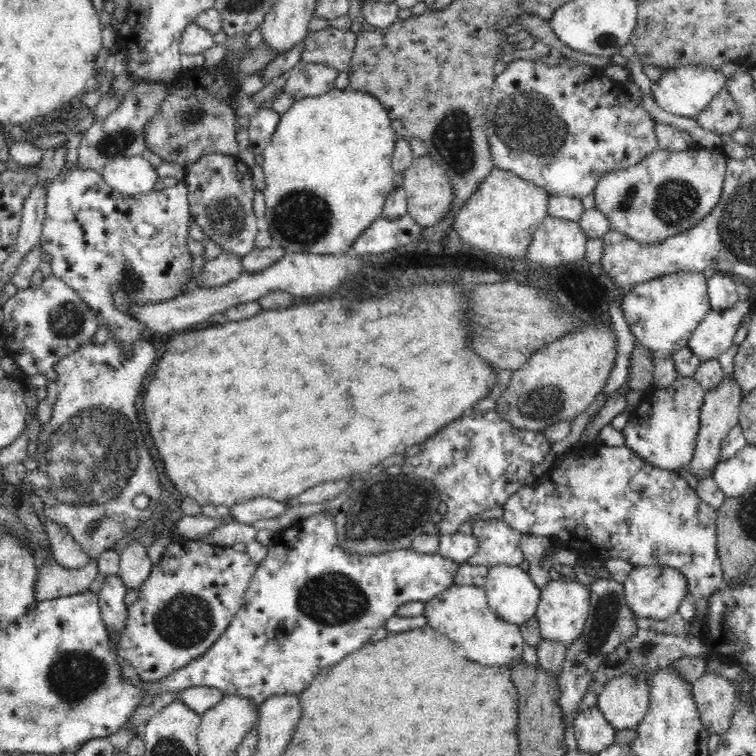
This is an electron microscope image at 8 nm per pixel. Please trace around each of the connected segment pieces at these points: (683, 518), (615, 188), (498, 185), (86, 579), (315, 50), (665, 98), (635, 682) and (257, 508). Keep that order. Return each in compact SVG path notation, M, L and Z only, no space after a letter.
M584 443L576 444L566 454L556 456L552 467L546 475L539 477L532 486L522 486L516 494L508 497L503 504L503 521L510 525L510 528L519 530L522 533L534 534L536 536L549 536L553 544L558 547L576 550L581 555L585 555L592 559L606 561L607 559L622 559L628 561L633 567L638 566L671 566L679 570L685 577L687 582L687 596L690 599L706 598L712 596L714 592L723 585L723 568L721 560L718 556L717 545L717 509L712 508L694 491L678 470L662 470L648 464L641 456L632 452L626 445L607 446L600 444L596 448L594 444Z
M694 145L681 152L656 149L634 166L606 171L595 184L595 208L610 221L612 230L642 244L662 242L694 228L716 208L723 191L727 159L722 147L712 150Z
M494 167L482 180L478 190L458 210L453 228L464 244L476 250L502 258L522 260L536 229L547 217L549 196L543 188L518 178L513 172Z
M94 557L81 569L67 569L57 563L52 564L49 558L46 558L41 561L37 570L35 599L39 603L42 600L88 591L88 586L94 582L96 574L98 565Z
M332 26L310 32L304 41L301 62L320 63L339 70L348 70L357 34L350 29L338 29Z
M686 64L678 68L665 69L656 82L651 83L652 96L660 108L684 118L693 118L702 112L711 100L725 88L726 78L720 68L704 64Z
M620 674L605 684L597 696L597 707L617 730L635 730L650 704L650 685L629 674Z
M258 498L236 504L228 508L228 514L232 514L236 522L251 525L256 520L270 520L278 518L286 512L287 503L273 498Z

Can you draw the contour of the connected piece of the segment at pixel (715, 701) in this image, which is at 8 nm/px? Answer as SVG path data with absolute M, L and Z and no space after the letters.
M708 672L694 682L692 694L704 728L709 734L724 734L738 709L733 681Z

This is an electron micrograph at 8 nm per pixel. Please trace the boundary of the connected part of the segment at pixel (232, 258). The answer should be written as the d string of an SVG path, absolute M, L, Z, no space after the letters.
M222 251L216 258L209 260L198 276L200 287L217 287L225 285L244 273L242 257L234 252Z

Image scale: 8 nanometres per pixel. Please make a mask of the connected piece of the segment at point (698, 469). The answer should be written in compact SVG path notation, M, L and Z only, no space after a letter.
M728 377L720 384L719 388L705 394L703 406L701 407L701 426L694 454L688 465L689 471L696 476L696 479L702 479L704 474L713 472L715 466L721 461L722 441L730 432L730 429L739 425L740 406L743 398L740 385L736 383L736 379Z

